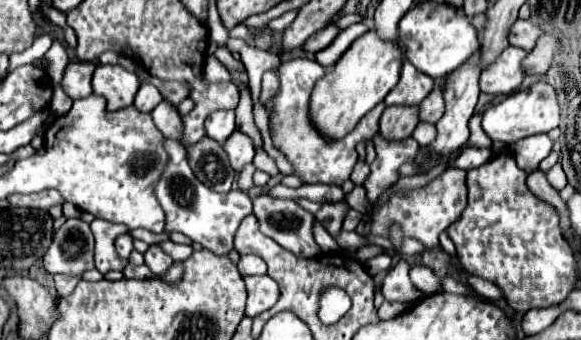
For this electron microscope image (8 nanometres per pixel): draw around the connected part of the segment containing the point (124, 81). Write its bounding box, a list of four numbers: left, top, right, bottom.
[92,64,138,110]

